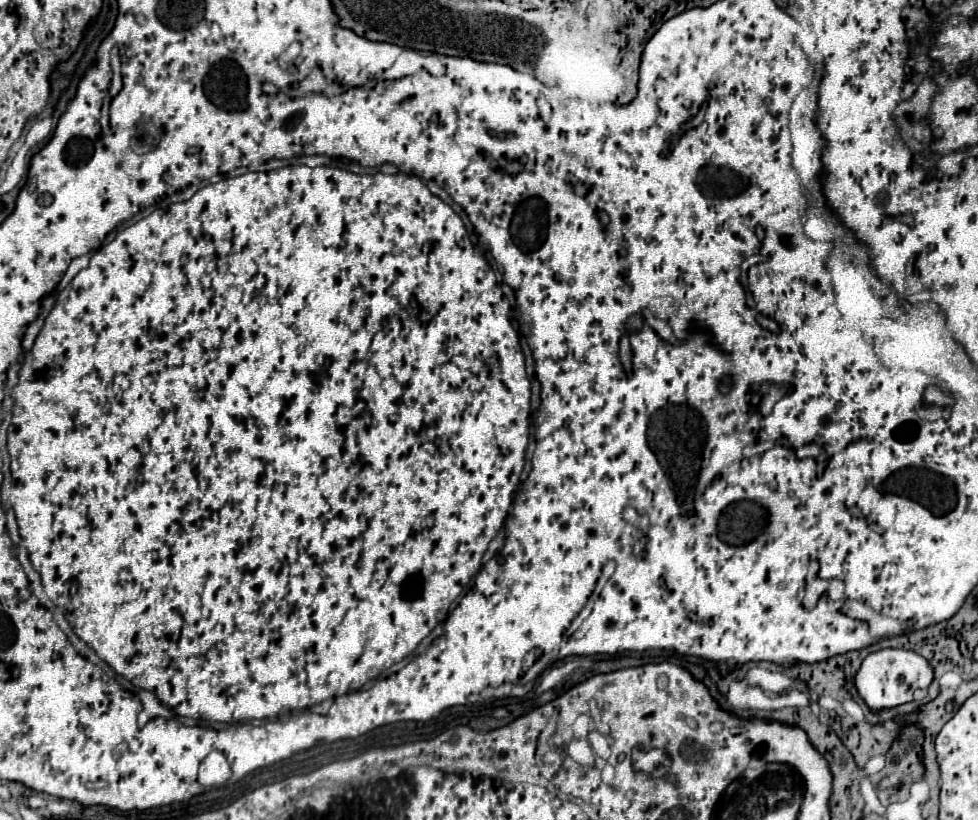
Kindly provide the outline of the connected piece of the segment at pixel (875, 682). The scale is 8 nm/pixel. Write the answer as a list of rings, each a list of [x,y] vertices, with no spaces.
[[[881,649],[863,659],[861,669],[855,675],[855,685],[863,701],[873,711],[879,711],[883,707],[895,707],[911,701],[913,691],[919,687],[929,687],[931,679],[933,679],[933,669],[921,655],[905,649]]]

